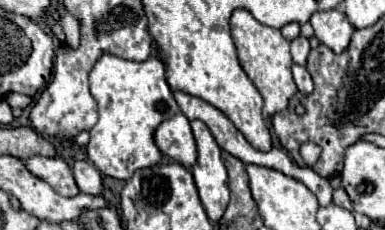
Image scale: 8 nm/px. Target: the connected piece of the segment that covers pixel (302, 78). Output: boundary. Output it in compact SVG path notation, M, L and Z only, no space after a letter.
M294 64L294 66L292 66L292 74L294 74L294 82L296 82L298 90L300 90L302 94L310 94L312 88L314 88L314 84L312 84L312 78L310 78L306 66Z

